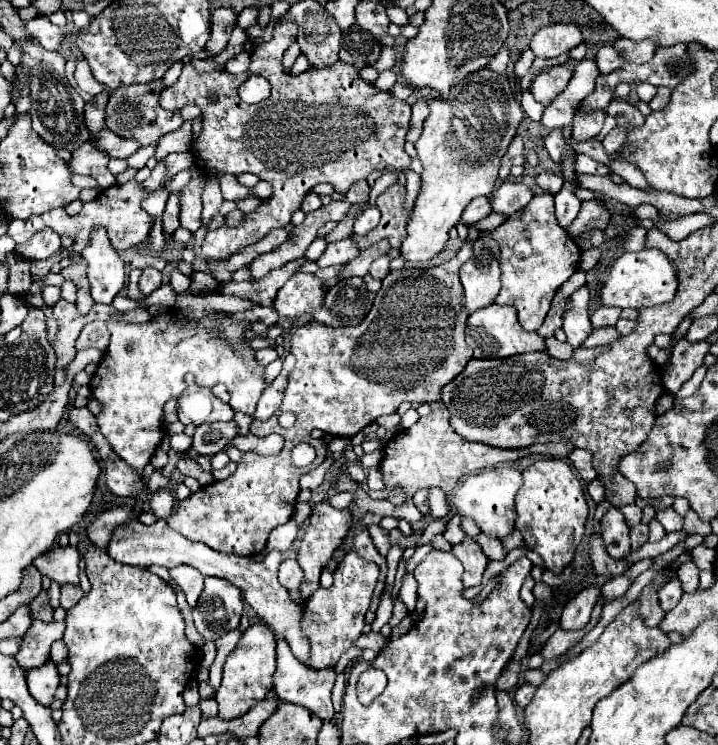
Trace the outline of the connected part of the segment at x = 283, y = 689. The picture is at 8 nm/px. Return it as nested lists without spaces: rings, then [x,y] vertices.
[[[278,642],[276,654],[278,654],[278,668],[274,674],[274,692],[278,694],[278,698],[282,698],[284,702],[306,706],[308,710],[312,710],[322,720],[332,720],[334,708],[330,702],[330,692],[332,692],[332,686],[336,680],[334,670],[332,668],[324,668],[324,670],[306,668],[300,660],[294,658],[294,654],[286,642]]]

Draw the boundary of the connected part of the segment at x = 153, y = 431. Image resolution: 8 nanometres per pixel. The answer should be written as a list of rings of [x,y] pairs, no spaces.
[[[210,314],[202,320],[184,318],[184,326],[178,326],[176,318],[164,322],[162,316],[154,316],[152,320],[142,324],[132,324],[124,320],[108,320],[106,324],[110,330],[110,346],[104,352],[104,358],[98,364],[98,370],[90,382],[92,396],[104,406],[104,412],[96,420],[114,452],[124,458],[124,462],[136,472],[144,470],[154,450],[158,448],[164,436],[162,408],[170,398],[178,398],[186,390],[186,374],[194,374],[194,382],[206,388],[224,384],[228,388],[228,394],[232,396],[232,408],[244,414],[254,414],[254,406],[264,390],[264,366],[256,362],[254,352],[242,338],[246,326],[250,326],[246,320],[238,322],[224,314]]]

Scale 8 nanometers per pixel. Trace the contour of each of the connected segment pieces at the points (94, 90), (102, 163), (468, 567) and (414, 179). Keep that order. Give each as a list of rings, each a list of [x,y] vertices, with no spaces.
[[[84,58],[76,62],[74,78],[76,78],[76,84],[78,84],[84,92],[88,92],[90,96],[100,94],[102,90],[106,90],[106,88],[104,88],[104,86],[102,86],[94,76],[92,76],[92,70],[90,70],[90,66],[88,66],[88,62],[86,62]]]
[[[86,142],[72,152],[72,160],[68,162],[68,168],[72,174],[92,176],[98,182],[98,186],[104,190],[116,185],[114,174],[106,172],[106,162],[108,162],[108,156],[102,154],[94,146],[94,142]]]
[[[462,540],[452,548],[452,554],[464,564],[464,588],[478,586],[488,566],[488,558],[474,540]]]
[[[412,170],[406,172],[406,190],[408,190],[408,194],[406,194],[406,208],[412,210],[414,198],[418,196],[418,190],[420,190],[420,176],[416,172],[412,172]]]

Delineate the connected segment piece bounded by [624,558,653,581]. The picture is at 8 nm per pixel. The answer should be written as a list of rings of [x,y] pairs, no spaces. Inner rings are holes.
[[[648,558],[641,560],[637,563],[634,563],[630,569],[628,569],[624,575],[628,576],[632,581],[635,580],[639,575],[641,575],[644,571],[649,569],[653,564],[653,559]]]

